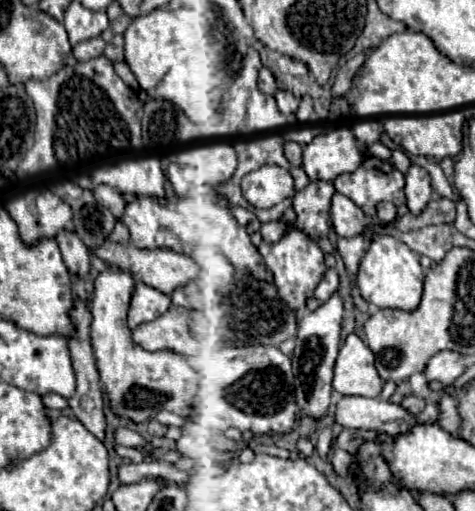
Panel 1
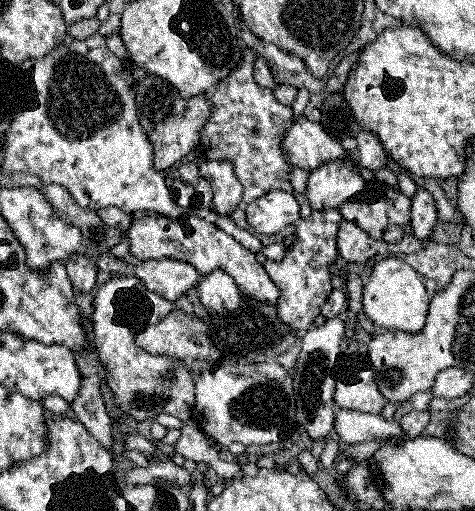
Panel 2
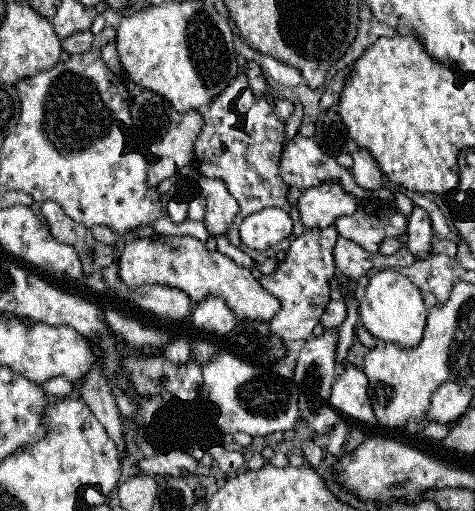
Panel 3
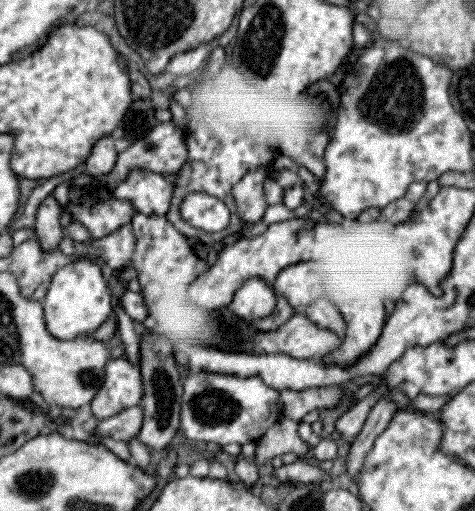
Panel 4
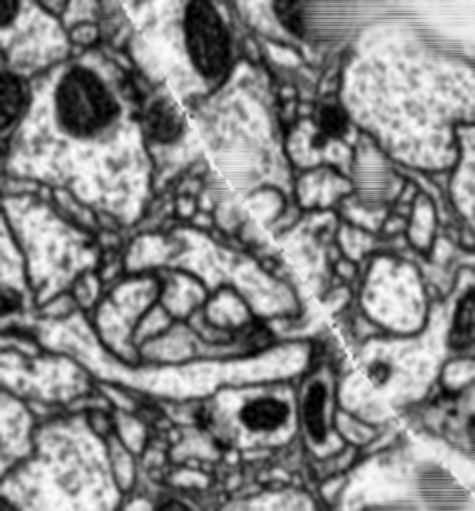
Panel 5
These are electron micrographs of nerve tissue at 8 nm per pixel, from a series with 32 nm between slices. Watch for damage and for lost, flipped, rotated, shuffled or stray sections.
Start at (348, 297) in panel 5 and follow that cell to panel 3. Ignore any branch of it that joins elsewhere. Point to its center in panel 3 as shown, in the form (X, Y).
(337, 311)

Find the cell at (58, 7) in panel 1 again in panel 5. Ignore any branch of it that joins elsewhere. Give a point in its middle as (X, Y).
(54, 2)

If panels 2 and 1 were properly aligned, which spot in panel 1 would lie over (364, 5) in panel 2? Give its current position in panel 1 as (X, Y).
(366, 7)

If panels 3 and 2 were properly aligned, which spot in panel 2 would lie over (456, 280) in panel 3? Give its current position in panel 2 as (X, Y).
(460, 269)

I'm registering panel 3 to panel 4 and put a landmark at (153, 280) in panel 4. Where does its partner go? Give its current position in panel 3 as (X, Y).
(317, 291)

